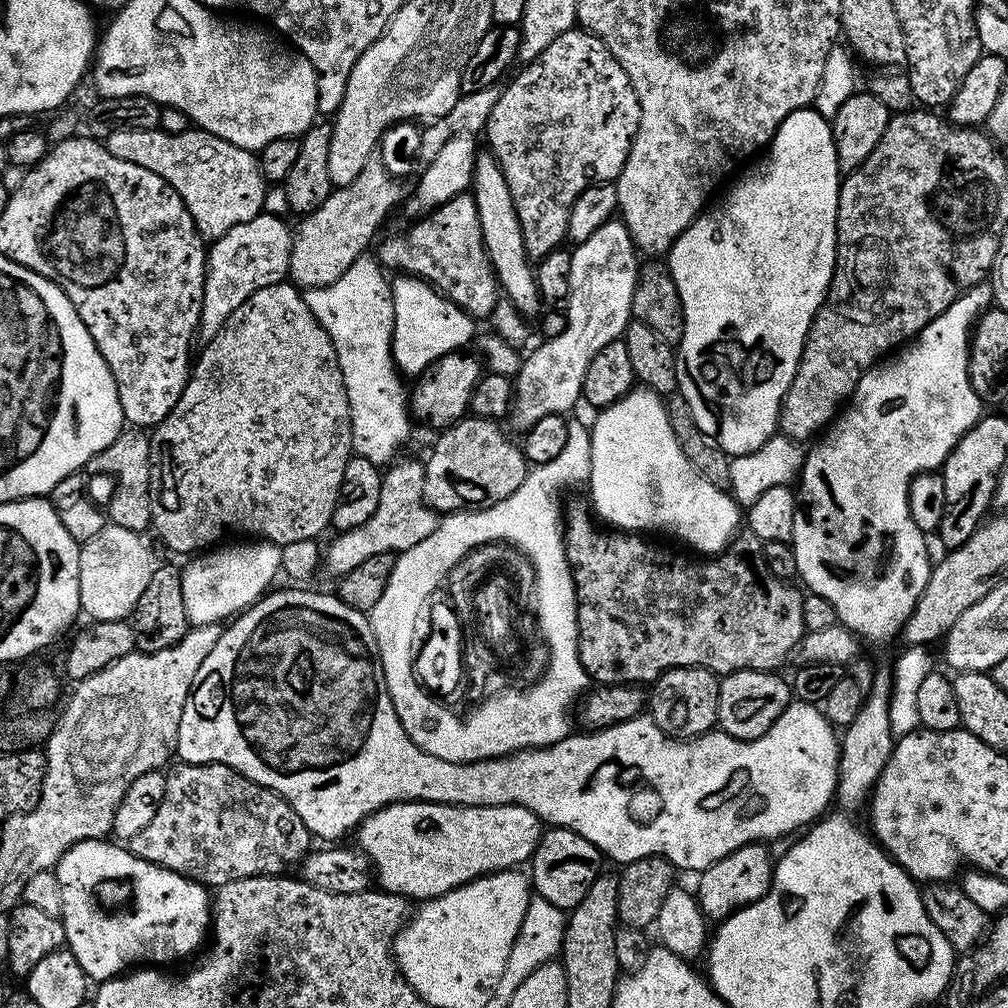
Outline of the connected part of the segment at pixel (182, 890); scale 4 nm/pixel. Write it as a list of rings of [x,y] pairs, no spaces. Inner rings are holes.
[[[111,839],[83,840],[72,844],[66,854],[62,854],[54,871],[62,890],[59,917],[64,921],[66,948],[81,964],[89,981],[110,980],[144,961],[152,966],[171,965],[168,964],[171,960],[180,960],[198,951],[200,943],[209,939],[214,915],[209,889],[197,880],[138,858],[127,847]]]

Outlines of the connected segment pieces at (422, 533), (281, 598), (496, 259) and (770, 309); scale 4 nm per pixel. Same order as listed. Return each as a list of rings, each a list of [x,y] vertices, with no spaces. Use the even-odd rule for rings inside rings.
[[[404,460],[401,464],[396,462],[383,473],[383,477],[382,494],[378,498],[378,506],[373,516],[362,522],[362,526],[354,526],[354,530],[333,535],[332,545],[329,546],[328,552],[326,548],[323,553],[323,567],[328,567],[328,572],[333,578],[344,576],[354,570],[354,566],[374,558],[374,554],[399,554],[410,550],[410,546],[418,546],[422,538],[434,534],[438,516],[424,502],[424,464],[416,460]]]
[[[304,586],[288,587],[292,588],[284,588],[281,592],[272,590],[261,596],[251,608],[246,608],[243,612],[239,613],[239,615],[227,625],[229,628],[225,627],[223,631],[221,631],[218,642],[214,646],[214,650],[210,650],[210,654],[206,654],[206,662],[202,662],[202,666],[198,666],[198,674],[194,674],[192,689],[186,698],[186,706],[182,710],[182,722],[178,722],[178,738],[176,739],[175,755],[185,764],[225,764],[234,770],[238,770],[246,778],[250,778],[254,782],[258,782],[262,786],[274,790],[293,808],[293,810],[295,810],[298,814],[298,818],[302,818],[302,822],[308,827],[308,830],[312,833],[313,837],[320,839],[321,836],[321,838],[324,839],[321,841],[339,841],[336,840],[339,836],[346,835],[348,831],[349,835],[353,830],[359,828],[361,822],[364,821],[370,813],[377,812],[379,808],[384,808],[387,804],[397,804],[403,800],[425,800],[426,802],[438,802],[439,804],[465,804],[466,806],[502,806],[503,804],[517,804],[518,806],[526,806],[526,810],[533,812],[545,825],[553,828],[574,830],[574,834],[582,834],[582,838],[586,838],[586,842],[590,842],[594,845],[600,853],[607,857],[607,859],[609,856],[610,859],[617,860],[617,865],[623,866],[630,862],[634,862],[638,858],[646,858],[647,856],[660,856],[663,860],[671,862],[673,869],[680,870],[680,868],[685,868],[688,872],[702,874],[710,866],[714,866],[714,862],[718,862],[722,858],[734,854],[742,846],[769,842],[768,840],[776,840],[779,836],[790,835],[791,832],[797,831],[796,833],[799,833],[805,826],[811,825],[813,822],[821,819],[821,817],[829,811],[828,803],[830,803],[831,800],[833,803],[834,797],[836,796],[836,786],[840,782],[841,737],[838,735],[837,729],[824,717],[823,711],[821,711],[817,705],[801,704],[799,702],[789,703],[788,708],[774,722],[774,726],[770,726],[770,730],[766,730],[766,734],[762,734],[756,740],[735,740],[723,730],[706,732],[704,735],[696,737],[695,740],[676,740],[672,736],[666,735],[650,718],[637,718],[634,720],[627,720],[621,724],[615,724],[609,728],[584,730],[581,731],[581,736],[569,734],[565,736],[564,739],[558,741],[557,744],[547,744],[545,748],[522,748],[519,752],[512,752],[508,756],[495,756],[493,760],[476,760],[472,764],[459,764],[458,762],[446,762],[446,758],[434,758],[434,754],[426,754],[426,750],[414,746],[414,742],[406,734],[406,730],[402,730],[402,722],[398,722],[398,714],[394,714],[394,702],[390,702],[390,694],[386,690],[386,678],[382,674],[382,662],[380,661],[380,655],[378,654],[378,642],[374,638],[371,619],[369,619],[365,613],[354,610],[350,606],[346,606],[346,602],[342,602],[339,595],[332,594],[332,596],[327,596],[324,592],[307,592],[307,590],[304,589]]]
[[[480,150],[476,153],[470,195],[478,206],[484,250],[488,254],[488,261],[492,263],[492,271],[496,274],[503,295],[519,313],[528,318],[532,315],[535,317],[542,308],[536,273],[522,238],[522,226],[518,222],[518,210],[514,210],[514,198],[510,198],[510,186],[506,186],[506,178],[491,151]]]
[[[815,107],[794,110],[794,114],[787,116],[782,126],[778,126],[772,143],[768,145],[759,160],[760,164],[754,165],[749,172],[742,173],[733,182],[728,197],[717,208],[709,207],[701,212],[696,221],[672,243],[672,249],[666,253],[666,267],[668,273],[674,278],[674,286],[678,286],[686,325],[686,331],[682,334],[676,348],[676,373],[679,384],[677,391],[690,406],[698,428],[711,438],[729,458],[752,453],[777,433],[781,402],[797,372],[809,327],[816,317],[816,311],[824,304],[825,295],[832,281],[832,271],[836,268],[836,215],[842,173],[840,164],[836,160],[831,123],[824,115],[816,111]]]

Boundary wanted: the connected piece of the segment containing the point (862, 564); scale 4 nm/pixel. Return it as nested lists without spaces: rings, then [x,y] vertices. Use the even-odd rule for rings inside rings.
[[[981,282],[962,292],[948,309],[942,314],[938,314],[938,318],[931,320],[911,342],[905,343],[899,351],[889,355],[886,362],[877,363],[869,368],[868,374],[861,376],[848,405],[827,429],[822,443],[816,445],[812,450],[810,448],[805,453],[804,464],[798,477],[798,485],[800,484],[800,486],[797,485],[796,488],[794,534],[791,543],[792,553],[796,559],[796,571],[799,579],[804,579],[805,585],[803,584],[803,587],[808,592],[826,598],[826,602],[830,602],[836,611],[837,621],[849,628],[861,641],[867,642],[869,640],[872,644],[884,644],[887,640],[894,639],[895,636],[897,639],[903,633],[904,624],[910,618],[922,590],[926,590],[926,582],[934,564],[931,559],[928,561],[928,544],[924,541],[927,540],[925,533],[920,532],[918,526],[914,526],[914,522],[910,518],[908,487],[918,474],[937,471],[943,465],[944,459],[950,454],[952,447],[962,438],[962,434],[969,432],[982,415],[982,401],[976,396],[968,377],[970,337],[976,321],[988,311],[993,300],[992,286],[988,282]]]

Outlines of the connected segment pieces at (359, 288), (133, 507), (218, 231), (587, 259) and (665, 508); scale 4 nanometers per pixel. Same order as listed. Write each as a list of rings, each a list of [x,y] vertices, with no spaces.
[[[365,254],[350,262],[350,270],[346,270],[346,274],[338,278],[338,282],[330,282],[330,286],[321,288],[309,288],[304,292],[304,300],[310,306],[314,318],[318,318],[318,322],[334,342],[338,366],[342,370],[342,378],[350,402],[353,453],[362,458],[370,458],[370,462],[378,466],[388,466],[393,463],[392,455],[408,440],[408,424],[410,425],[406,384],[404,388],[405,381],[396,363],[392,361],[394,306],[390,295],[390,284],[387,279],[384,281],[384,274],[386,272],[379,259],[375,255]]]
[[[131,426],[125,427],[102,450],[100,455],[95,457],[94,464],[97,464],[106,475],[112,476],[116,485],[112,488],[112,497],[106,503],[106,516],[111,523],[118,526],[126,526],[126,530],[144,534],[152,528],[152,511],[150,510],[150,446],[151,439],[141,429]]]
[[[131,128],[117,130],[104,141],[105,146],[114,154],[114,158],[123,158],[126,162],[134,162],[138,166],[146,166],[146,170],[154,170],[158,178],[162,178],[182,198],[186,210],[194,218],[196,228],[205,241],[211,242],[226,234],[234,226],[242,222],[250,222],[250,218],[259,216],[265,211],[264,188],[266,181],[260,172],[260,162],[255,151],[239,148],[214,134],[203,130],[189,130],[182,134],[166,134],[162,131],[147,132]]]
[[[623,219],[607,220],[594,234],[590,234],[590,238],[586,238],[586,242],[575,245],[571,253],[566,330],[562,330],[558,338],[540,342],[529,356],[525,355],[514,376],[514,407],[510,412],[510,420],[513,420],[520,430],[527,430],[534,422],[538,422],[538,418],[546,418],[546,414],[555,412],[568,414],[576,403],[579,405],[582,400],[582,382],[586,378],[590,362],[594,362],[594,354],[598,354],[602,346],[621,339],[633,319],[632,299],[638,275],[638,263],[636,264],[638,249],[632,243],[632,235],[628,232]]]
[[[636,386],[633,387],[632,391],[627,392],[621,400],[614,402],[609,406],[609,408],[599,409],[599,411],[595,413],[595,416],[596,421],[591,421],[590,424],[590,431],[592,434],[592,461],[590,462],[590,474],[586,481],[586,488],[589,488],[589,490],[592,491],[592,500],[590,499],[590,504],[594,509],[595,515],[599,517],[601,521],[604,519],[605,522],[603,521],[603,523],[605,525],[611,526],[616,530],[623,530],[633,534],[656,534],[652,532],[668,531],[670,535],[677,536],[682,543],[689,544],[690,547],[697,548],[700,552],[708,552],[707,554],[719,554],[732,543],[742,524],[741,509],[738,507],[735,499],[733,499],[725,489],[714,486],[710,482],[706,482],[706,478],[702,478],[698,475],[690,466],[690,462],[686,462],[686,454],[682,454],[682,450],[678,446],[678,438],[670,426],[668,409],[665,401],[661,399],[661,397],[657,396],[655,392],[651,392],[649,388]]]

